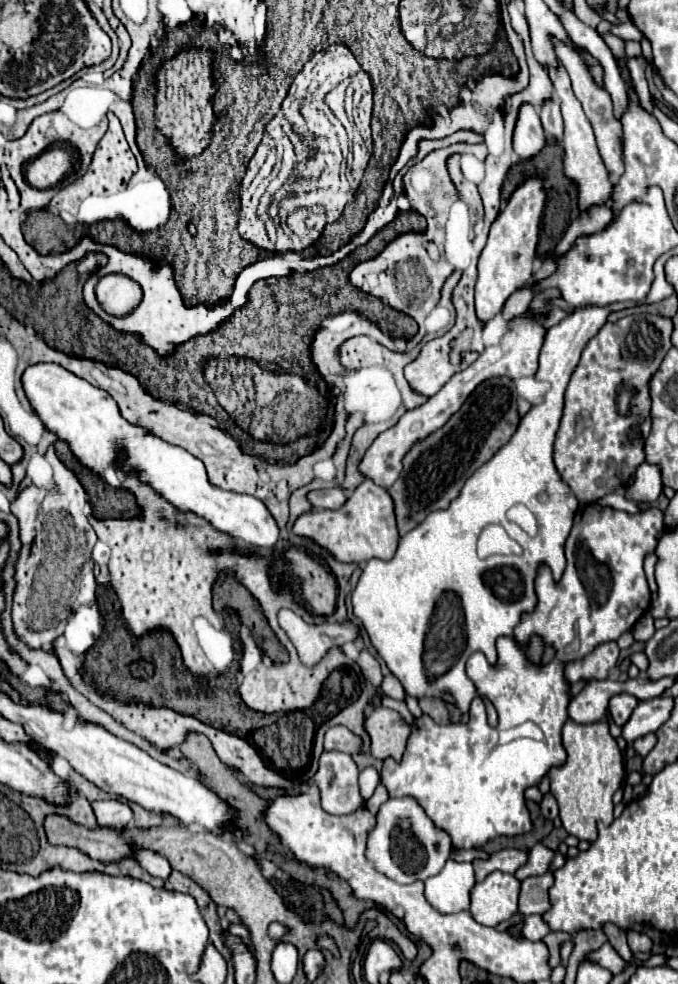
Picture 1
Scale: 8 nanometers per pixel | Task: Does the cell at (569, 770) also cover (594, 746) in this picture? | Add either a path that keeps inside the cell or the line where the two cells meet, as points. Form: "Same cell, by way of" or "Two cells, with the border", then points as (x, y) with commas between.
Same cell, by way of (579, 755)

